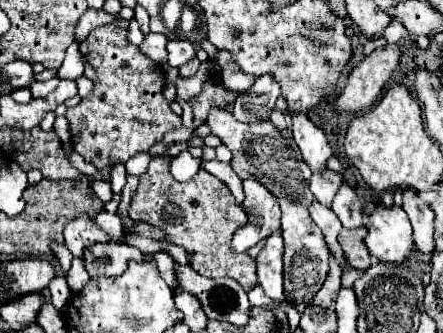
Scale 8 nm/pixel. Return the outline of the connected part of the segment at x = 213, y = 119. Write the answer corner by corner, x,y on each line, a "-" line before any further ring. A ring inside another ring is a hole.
214,108
214,112
210,112
206,122
212,134
220,136
222,142
232,152
230,164
234,172
240,178
258,180
278,198
282,208
282,238
284,238
284,290
290,304
296,304
296,308
302,312
316,296
316,292
322,288
322,282
330,268
330,250
324,242
324,234
308,214
308,206
310,202
314,202
314,194
308,192
308,182
312,174
310,168
302,162
302,154
298,154
298,146
294,146
292,138
290,136
284,138
282,132
276,130
270,122
241,123
234,118
230,110
224,108

